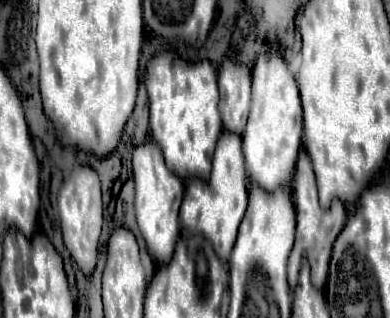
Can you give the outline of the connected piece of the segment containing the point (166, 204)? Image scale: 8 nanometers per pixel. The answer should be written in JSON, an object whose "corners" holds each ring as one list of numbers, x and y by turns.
{"corners":[[150,140,134,148,132,166,134,166,134,182,136,182,136,198,134,198,136,222,148,246,150,256,156,260,158,268,162,268,170,262,176,240,180,236,178,210,184,198,184,182,176,174,170,174,170,170,164,164,162,150,158,150,158,146,154,146,154,142]]}

